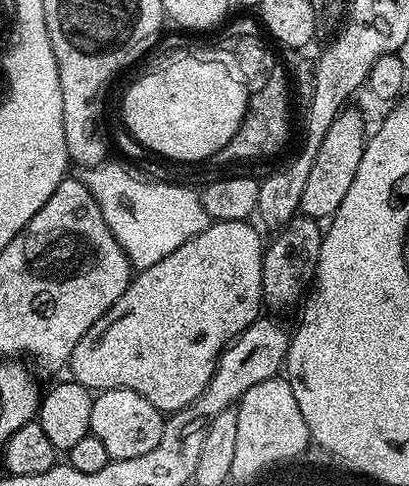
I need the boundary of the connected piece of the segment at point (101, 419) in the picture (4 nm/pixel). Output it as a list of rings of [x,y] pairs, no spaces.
[[[102,390],[92,399],[90,433],[102,440],[111,461],[134,460],[134,456],[146,456],[162,440],[165,415],[150,400],[138,396],[133,390]]]

